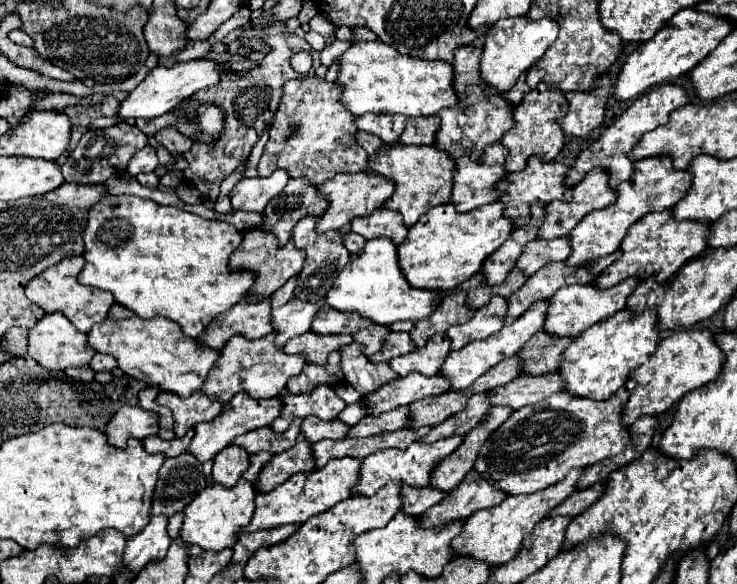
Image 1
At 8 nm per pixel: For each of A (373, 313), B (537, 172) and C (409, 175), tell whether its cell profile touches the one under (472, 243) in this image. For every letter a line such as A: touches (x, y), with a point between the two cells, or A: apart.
A: touches (405, 277)
B: touches (504, 215)
C: touches (427, 211)

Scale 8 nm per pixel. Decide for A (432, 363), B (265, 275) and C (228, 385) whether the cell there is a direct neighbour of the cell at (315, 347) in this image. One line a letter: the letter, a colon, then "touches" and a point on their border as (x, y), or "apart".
A: apart
B: apart
C: touches (294, 354)

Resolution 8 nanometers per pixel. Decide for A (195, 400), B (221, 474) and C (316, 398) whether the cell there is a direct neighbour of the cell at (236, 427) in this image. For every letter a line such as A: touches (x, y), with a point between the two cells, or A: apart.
A: touches (210, 420)
B: touches (219, 451)
C: touches (279, 412)

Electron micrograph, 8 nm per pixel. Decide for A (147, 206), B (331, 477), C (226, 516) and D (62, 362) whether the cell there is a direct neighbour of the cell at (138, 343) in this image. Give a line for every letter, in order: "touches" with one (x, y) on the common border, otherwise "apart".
A: touches (169, 319)
B: apart
C: apart
D: touches (89, 344)

